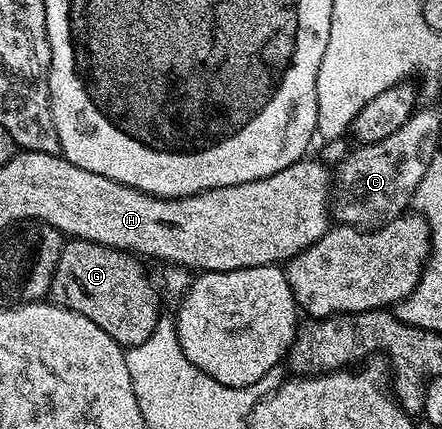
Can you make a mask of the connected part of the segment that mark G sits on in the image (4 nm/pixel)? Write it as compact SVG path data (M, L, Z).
M69 238L60 250L52 278L51 302L82 313L82 317L90 317L98 329L106 329L106 333L125 349L142 345L142 341L154 333L162 311L160 295L138 260L135 254L119 251L116 247Z

